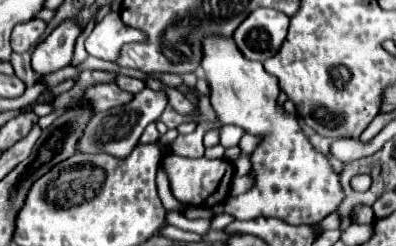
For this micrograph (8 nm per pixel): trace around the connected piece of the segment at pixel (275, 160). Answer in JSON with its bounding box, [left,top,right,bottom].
[166,36,344,224]

